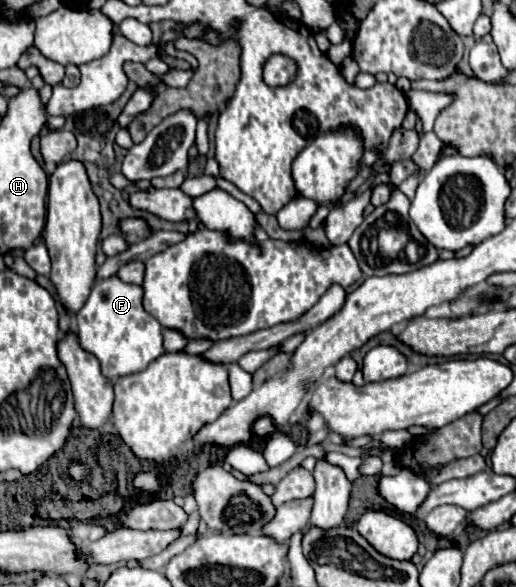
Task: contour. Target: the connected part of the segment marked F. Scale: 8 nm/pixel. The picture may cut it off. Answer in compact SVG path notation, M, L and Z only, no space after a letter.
M110 276L94 284L76 318L80 346L100 360L102 374L106 378L140 372L164 352L158 320L154 320L154 316L142 308L142 288L136 284L126 284L118 280L118 276Z

